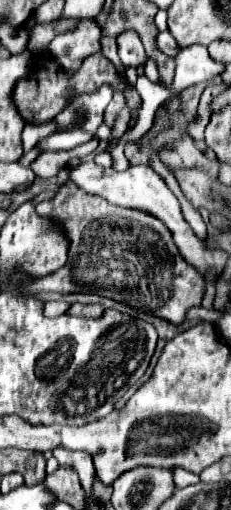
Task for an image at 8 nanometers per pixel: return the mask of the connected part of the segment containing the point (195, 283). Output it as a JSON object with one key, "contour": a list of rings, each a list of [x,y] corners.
{"contour":[[[72,181],[62,185],[56,199],[38,203],[36,211],[38,215],[62,221],[70,239],[70,255],[68,263],[52,275],[30,281],[30,291],[98,293],[172,325],[180,325],[186,311],[202,303],[204,275],[186,263],[170,235],[162,235],[162,221],[154,215],[112,205],[102,197],[82,191]]]}

